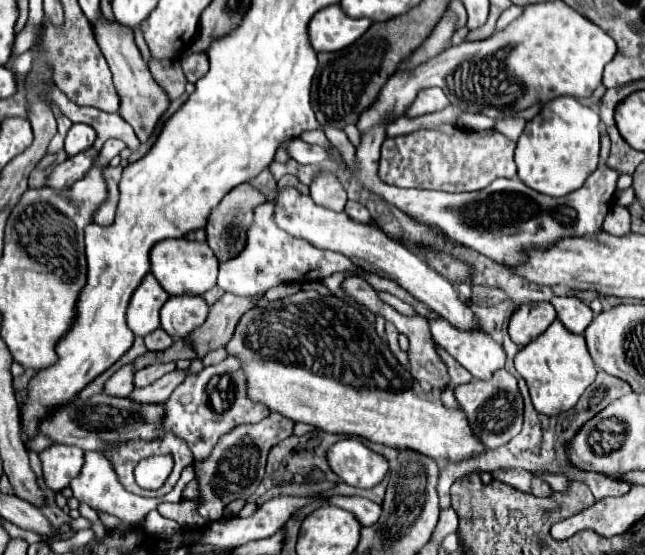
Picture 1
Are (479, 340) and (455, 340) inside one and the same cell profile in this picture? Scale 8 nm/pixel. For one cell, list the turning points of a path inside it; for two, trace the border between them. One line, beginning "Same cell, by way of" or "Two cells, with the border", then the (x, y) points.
Same cell, by way of (467, 339)

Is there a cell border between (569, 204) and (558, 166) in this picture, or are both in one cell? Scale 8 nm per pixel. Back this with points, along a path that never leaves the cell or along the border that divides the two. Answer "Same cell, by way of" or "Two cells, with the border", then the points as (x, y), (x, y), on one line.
Two cells, with the border (517, 176), (522, 183), (525, 183), (530, 189), (538, 191), (538, 193), (551, 195), (552, 197), (563, 197), (582, 187), (586, 179), (600, 165)

